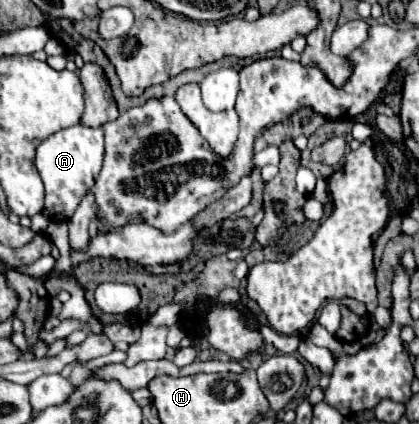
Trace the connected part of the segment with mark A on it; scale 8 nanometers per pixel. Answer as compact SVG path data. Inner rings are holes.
M76 125L62 129L42 141L36 149L36 167L46 187L44 215L52 221L68 221L80 205L84 193L94 187L104 159L104 131Z

